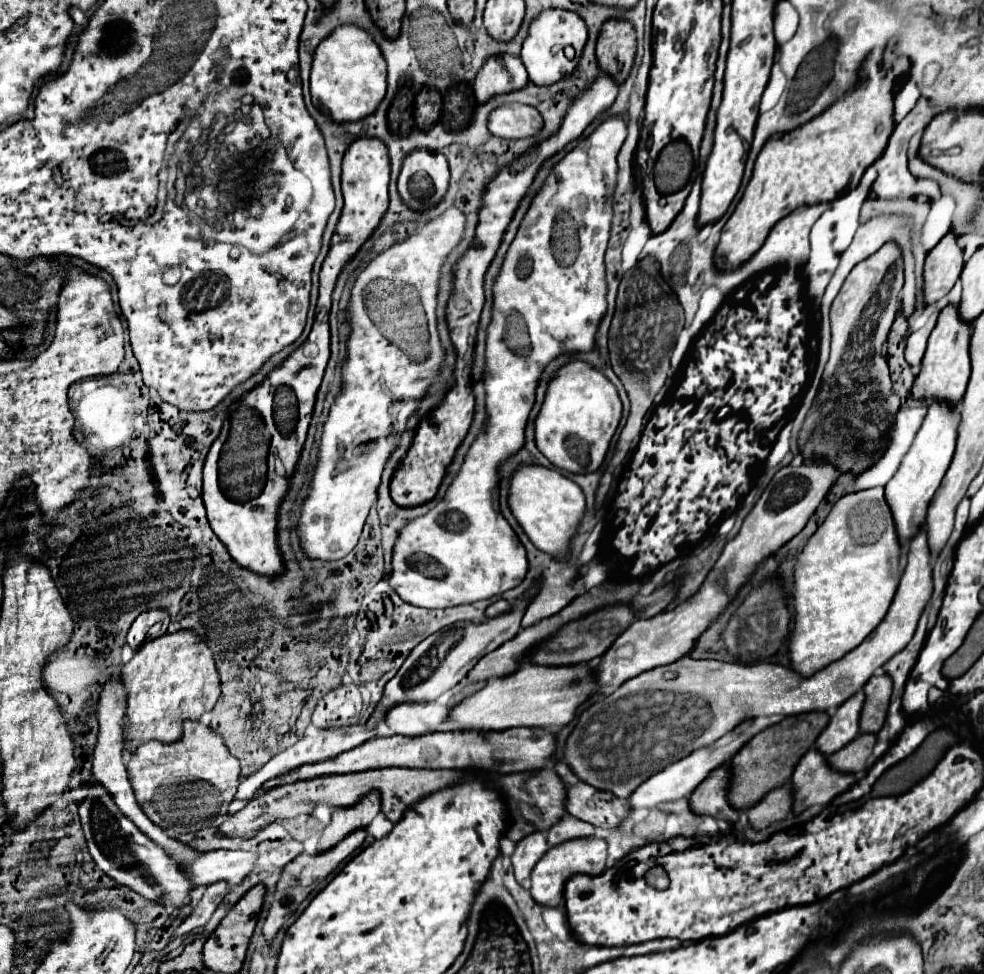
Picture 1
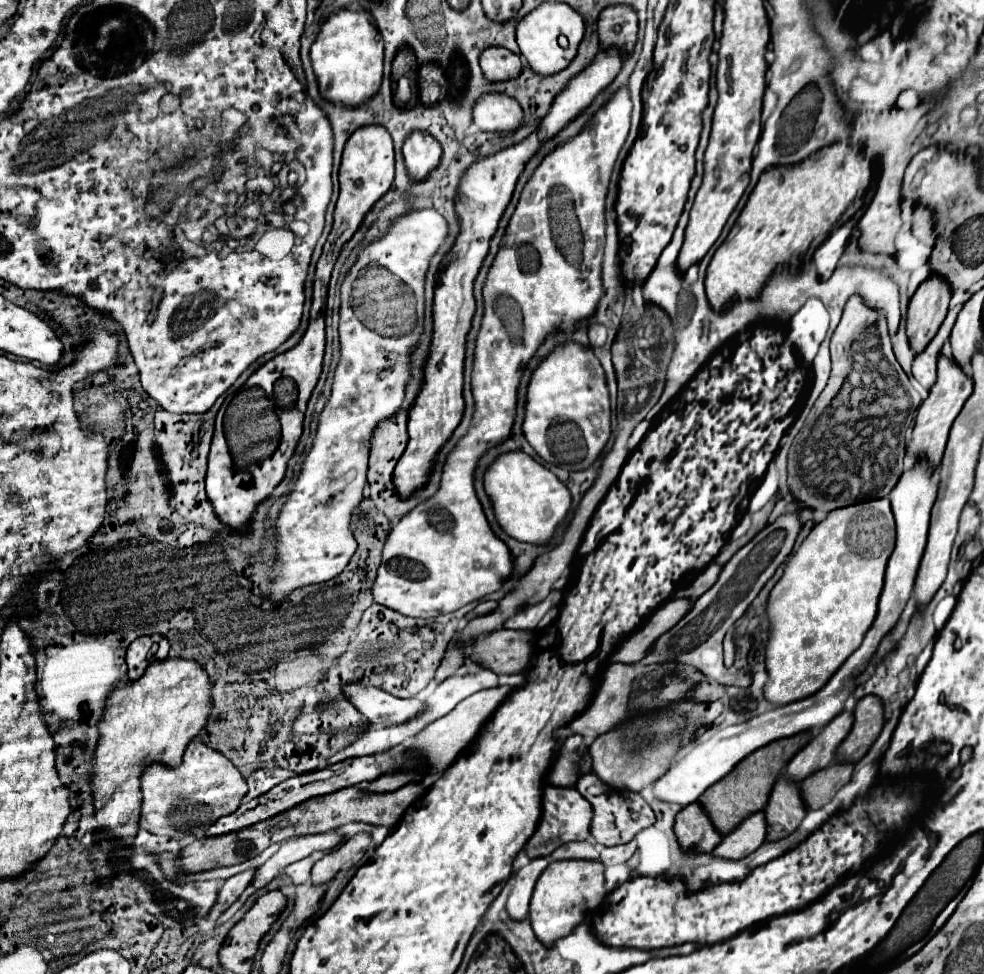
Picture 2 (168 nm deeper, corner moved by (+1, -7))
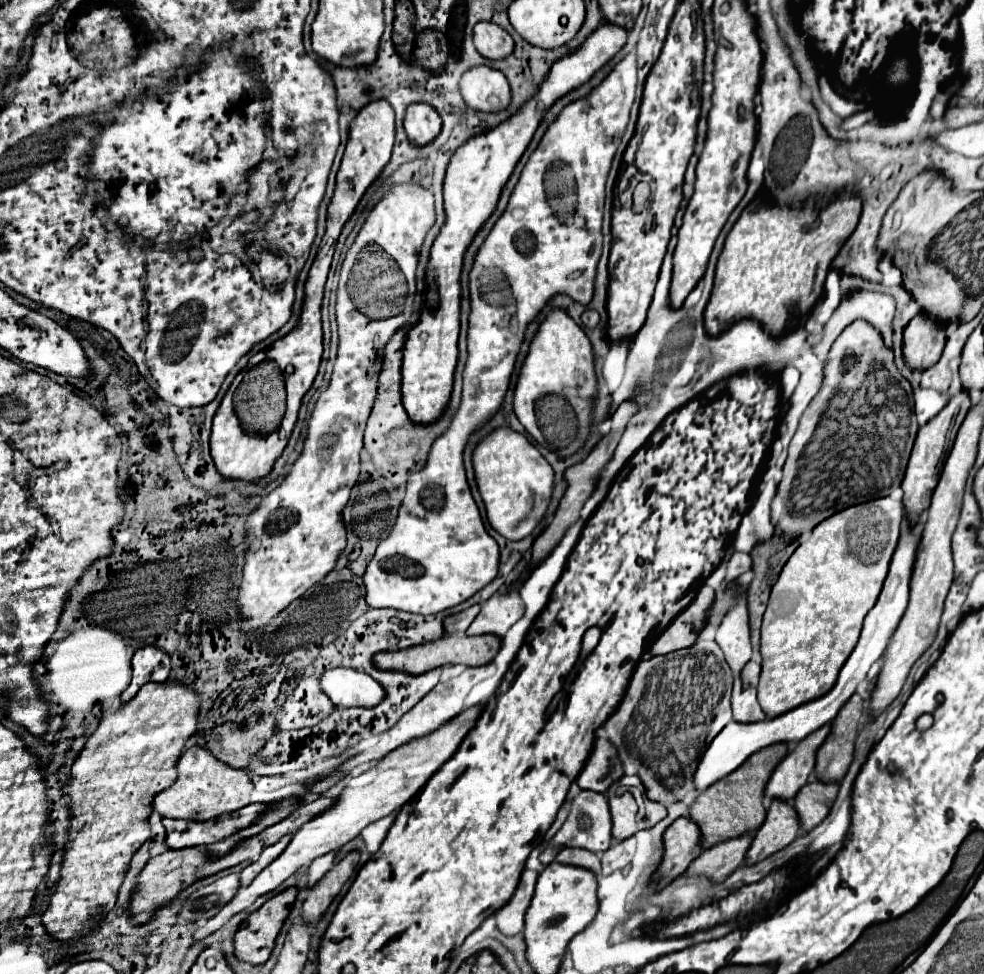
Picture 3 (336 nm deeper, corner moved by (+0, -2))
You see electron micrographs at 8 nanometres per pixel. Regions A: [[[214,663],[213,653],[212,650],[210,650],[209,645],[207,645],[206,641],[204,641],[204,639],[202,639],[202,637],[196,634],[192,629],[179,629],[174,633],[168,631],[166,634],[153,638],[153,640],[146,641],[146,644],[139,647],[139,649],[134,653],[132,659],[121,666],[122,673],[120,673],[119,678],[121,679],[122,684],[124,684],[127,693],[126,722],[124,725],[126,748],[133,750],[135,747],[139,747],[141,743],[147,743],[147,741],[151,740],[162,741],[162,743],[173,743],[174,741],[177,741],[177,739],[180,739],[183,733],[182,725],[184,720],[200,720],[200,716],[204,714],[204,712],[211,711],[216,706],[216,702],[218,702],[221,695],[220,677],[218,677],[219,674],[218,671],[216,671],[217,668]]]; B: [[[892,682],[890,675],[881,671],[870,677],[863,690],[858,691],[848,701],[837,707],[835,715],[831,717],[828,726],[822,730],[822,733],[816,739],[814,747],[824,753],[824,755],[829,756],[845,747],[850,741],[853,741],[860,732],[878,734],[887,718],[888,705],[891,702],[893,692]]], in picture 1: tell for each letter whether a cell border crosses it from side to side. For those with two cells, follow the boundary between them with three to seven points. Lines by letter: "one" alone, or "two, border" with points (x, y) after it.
A: one
B: two, border (863, 690), (864, 700), (858, 719), (860, 731)

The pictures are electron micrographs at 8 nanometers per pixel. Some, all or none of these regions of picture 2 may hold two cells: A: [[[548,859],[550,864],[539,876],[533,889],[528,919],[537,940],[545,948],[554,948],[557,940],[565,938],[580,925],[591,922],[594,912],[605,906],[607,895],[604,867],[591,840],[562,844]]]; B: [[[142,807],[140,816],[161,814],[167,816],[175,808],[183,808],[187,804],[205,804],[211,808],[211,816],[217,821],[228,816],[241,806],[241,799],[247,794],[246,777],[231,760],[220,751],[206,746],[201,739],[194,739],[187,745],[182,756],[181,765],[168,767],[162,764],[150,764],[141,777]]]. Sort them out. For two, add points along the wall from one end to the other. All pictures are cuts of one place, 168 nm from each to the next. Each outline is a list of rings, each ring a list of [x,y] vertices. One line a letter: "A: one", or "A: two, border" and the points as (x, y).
A: two, border (598, 861), (596, 859), (561, 859), (550, 862)
B: one

